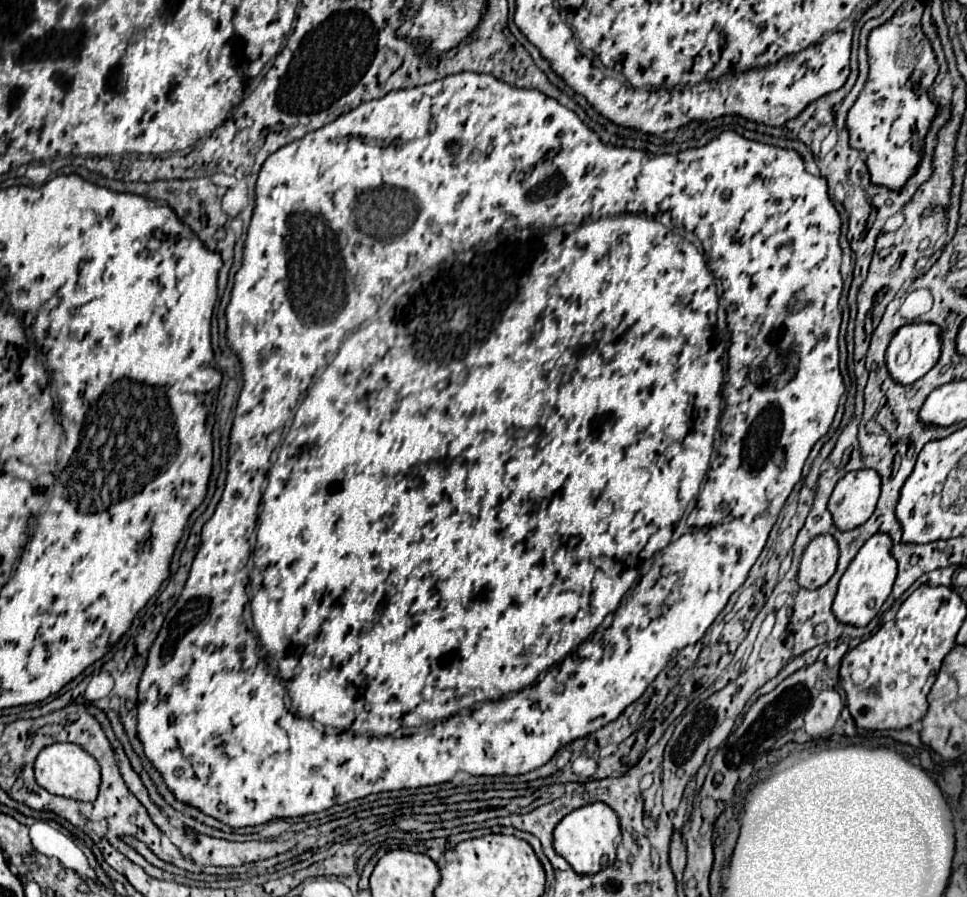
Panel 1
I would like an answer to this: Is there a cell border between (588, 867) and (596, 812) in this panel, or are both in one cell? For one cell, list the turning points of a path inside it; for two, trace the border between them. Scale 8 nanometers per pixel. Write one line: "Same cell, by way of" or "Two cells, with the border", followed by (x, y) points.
Same cell, by way of (586, 864)

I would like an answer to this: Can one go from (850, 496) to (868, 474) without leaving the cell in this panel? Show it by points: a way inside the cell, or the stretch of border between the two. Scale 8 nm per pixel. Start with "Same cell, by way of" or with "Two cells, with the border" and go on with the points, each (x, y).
Same cell, by way of (864, 488)

